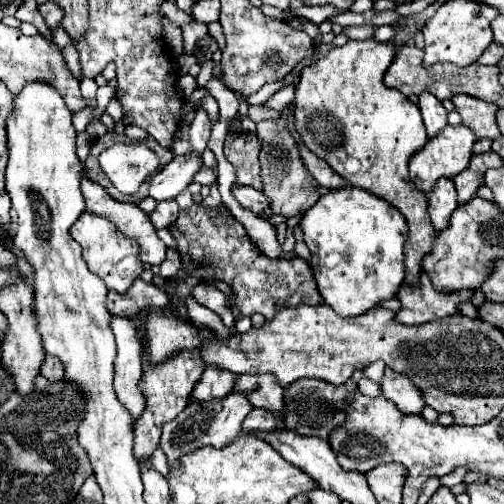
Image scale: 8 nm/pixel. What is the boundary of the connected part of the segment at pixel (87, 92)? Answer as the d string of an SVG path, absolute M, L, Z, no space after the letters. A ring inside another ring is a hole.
M82 79L80 89L82 89L84 101L90 103L90 105L94 105L96 103L96 89L98 89L98 85L94 83L94 79Z

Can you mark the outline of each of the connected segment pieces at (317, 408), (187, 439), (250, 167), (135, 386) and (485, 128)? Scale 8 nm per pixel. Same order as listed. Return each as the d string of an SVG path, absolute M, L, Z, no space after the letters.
M320 379L296 381L292 387L284 389L284 407L286 407L284 425L286 429L328 439L328 433L336 429L336 425L344 423L344 411L340 409L340 405L344 403L344 397L348 397L348 393L354 393L354 391L356 391L354 379L348 379L342 385L332 385Z
M230 393L224 397L224 401L208 401L208 405L188 405L174 421L164 425L162 437L160 437L160 449L164 451L170 469L176 469L180 459L196 449L202 449L206 445L210 447L226 447L236 437L242 435L242 421L252 411L250 401L244 397L244 393Z
M228 135L224 143L226 159L236 167L236 183L262 189L260 185L260 165L258 165L258 139L246 135Z
M112 317L110 325L118 345L114 389L120 403L128 407L132 417L138 417L146 405L139 387L142 378L142 345L140 345L138 327L132 319L126 317Z
M464 93L452 97L452 103L454 103L456 111L460 113L462 123L468 125L476 133L478 139L500 137L500 131L498 131L498 125L496 125L498 105L476 101L474 97L464 97Z

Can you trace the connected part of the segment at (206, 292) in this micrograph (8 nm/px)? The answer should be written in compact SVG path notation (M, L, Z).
M200 284L194 288L193 297L198 303L219 315L225 326L234 326L234 316L226 306L226 296L222 291L212 285Z

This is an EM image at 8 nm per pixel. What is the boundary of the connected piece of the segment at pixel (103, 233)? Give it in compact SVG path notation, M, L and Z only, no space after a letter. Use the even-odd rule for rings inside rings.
M84 211L80 215L80 219L72 225L70 237L82 247L82 259L86 261L88 269L94 275L98 275L106 283L108 289L124 293L132 285L132 281L142 273L142 261L138 259L138 245L136 245L136 241L132 241L130 237L120 233L116 229L116 225L112 225L104 217Z

